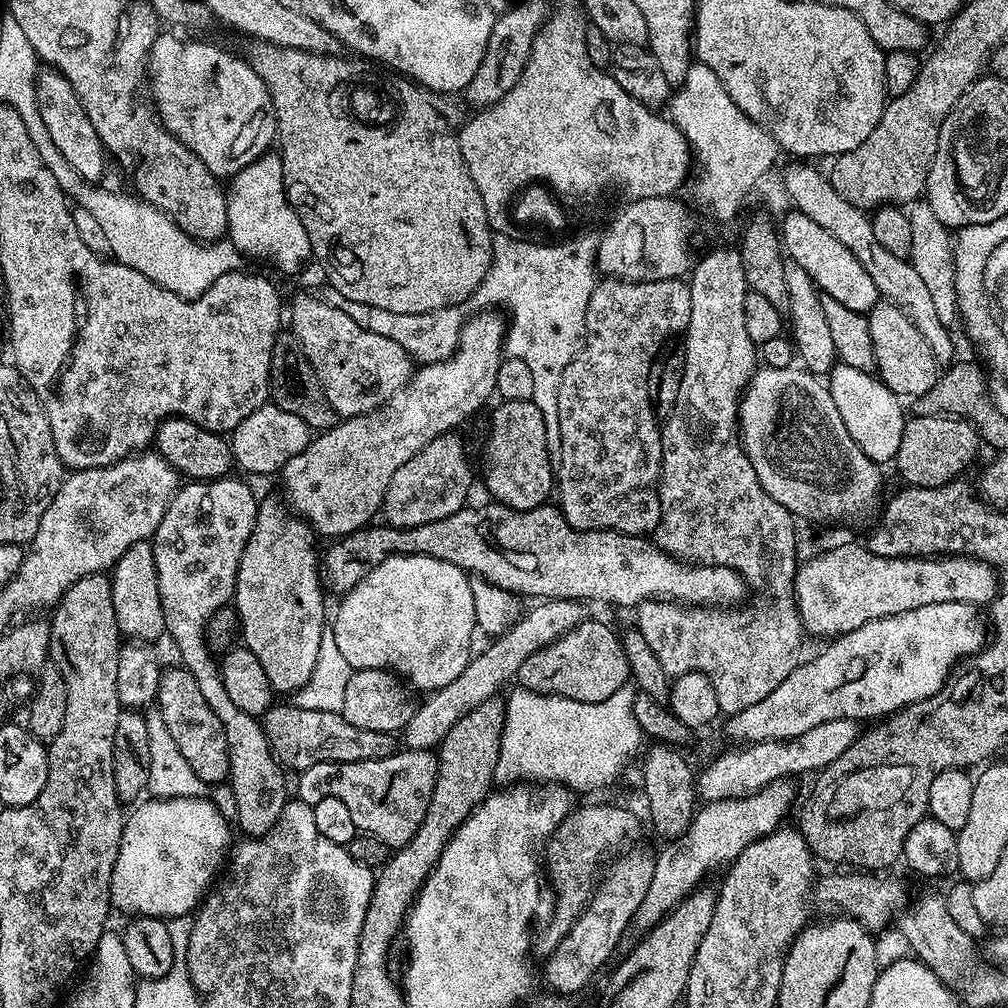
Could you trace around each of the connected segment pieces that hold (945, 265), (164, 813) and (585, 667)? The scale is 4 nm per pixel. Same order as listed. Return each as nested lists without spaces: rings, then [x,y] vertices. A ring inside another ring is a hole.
[[[921,198],[907,209],[910,222],[910,254],[908,260],[918,270],[922,282],[926,285],[934,310],[943,324],[952,326],[957,323],[958,309],[956,307],[956,253],[954,251],[954,236],[942,222],[938,222],[938,214]]]
[[[175,796],[169,800],[148,798],[148,801],[145,799],[139,805],[141,808],[133,816],[131,813],[125,819],[120,853],[112,871],[113,909],[121,908],[122,911],[132,912],[128,914],[136,916],[171,918],[188,916],[203,901],[230,852],[228,824],[224,821],[223,814],[204,799],[200,796]]]
[[[586,618],[553,644],[530,654],[530,658],[522,662],[518,684],[521,688],[537,692],[539,696],[565,696],[578,702],[602,702],[629,680],[621,637],[615,636],[602,621]]]

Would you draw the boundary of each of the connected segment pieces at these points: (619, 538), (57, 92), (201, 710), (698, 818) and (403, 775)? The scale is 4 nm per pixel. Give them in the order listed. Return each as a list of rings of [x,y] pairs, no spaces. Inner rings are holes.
[[[487,502],[477,508],[465,506],[459,508],[450,518],[438,518],[438,522],[426,522],[426,526],[417,528],[394,528],[384,522],[359,528],[348,536],[341,536],[322,556],[322,580],[336,591],[343,594],[351,590],[378,562],[387,556],[398,554],[426,554],[430,558],[442,558],[442,562],[454,562],[464,572],[480,576],[486,582],[493,583],[502,591],[508,591],[517,597],[536,596],[540,600],[601,600],[604,604],[617,604],[620,608],[635,609],[643,600],[671,600],[685,606],[703,606],[732,610],[743,605],[746,585],[742,577],[724,565],[689,564],[668,555],[648,538],[627,536],[610,530],[590,530],[580,532],[572,528],[570,522],[560,512],[555,503],[549,502],[534,510],[514,510],[505,504]]]
[[[44,70],[36,77],[36,97],[38,98],[39,113],[42,120],[46,122],[46,130],[58,146],[62,158],[82,174],[82,178],[93,182],[100,182],[104,176],[104,160],[106,153],[104,143],[98,138],[94,130],[94,122],[86,118],[86,110],[82,110],[82,102],[78,102],[78,94],[74,94],[74,86],[61,72],[55,70]]]
[[[165,667],[160,674],[158,694],[154,701],[160,709],[162,722],[166,722],[166,730],[170,730],[170,738],[174,738],[174,746],[182,750],[182,758],[190,762],[194,774],[204,781],[205,785],[225,783],[230,770],[230,758],[226,746],[226,734],[222,730],[222,722],[218,722],[218,714],[206,706],[206,698],[202,698],[202,690],[198,690],[198,682],[184,669]]]
[[[785,778],[770,782],[762,790],[758,790],[749,796],[735,796],[732,800],[714,800],[705,803],[693,816],[690,826],[677,840],[669,840],[663,846],[660,853],[655,853],[654,878],[650,882],[650,890],[646,890],[646,898],[642,898],[642,906],[634,917],[635,927],[647,930],[654,927],[663,916],[673,912],[684,900],[705,883],[704,876],[711,874],[715,868],[723,869],[729,862],[736,860],[750,842],[754,842],[760,836],[769,836],[777,828],[785,823],[784,815],[792,808],[792,799],[796,792],[792,789],[793,781]]]
[[[397,750],[386,758],[366,762],[318,762],[295,777],[295,799],[307,804],[322,802],[322,798],[342,798],[354,817],[354,826],[364,834],[378,838],[395,850],[406,846],[422,818],[426,818],[426,806],[430,806],[430,794],[436,781],[437,753],[432,750]]]

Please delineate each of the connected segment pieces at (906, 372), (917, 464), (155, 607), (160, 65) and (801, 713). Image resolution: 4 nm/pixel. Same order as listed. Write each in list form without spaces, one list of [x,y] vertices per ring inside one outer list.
[[[881,299],[866,315],[870,326],[870,342],[874,342],[875,375],[899,398],[915,398],[926,394],[926,390],[934,386],[938,365],[926,338],[918,334],[918,326],[914,326],[904,311],[890,300]]]
[[[922,416],[905,419],[898,455],[903,483],[914,488],[940,488],[957,479],[972,464],[976,451],[982,448],[979,432],[965,420],[954,416]]]
[[[147,540],[134,542],[122,558],[110,570],[112,593],[114,594],[114,614],[118,620],[121,637],[132,642],[156,642],[165,635],[162,598],[158,594],[158,570],[154,566],[152,545]]]
[[[157,35],[154,46],[152,47],[152,55],[148,57],[148,76],[150,77],[150,92],[156,95],[154,99],[154,107],[160,117],[160,121],[164,127],[168,129],[172,135],[179,138],[181,142],[195,154],[205,166],[214,173],[218,178],[231,178],[237,175],[242,169],[248,168],[250,162],[254,162],[260,156],[268,152],[267,148],[273,147],[274,141],[277,139],[276,131],[276,112],[272,108],[272,99],[266,90],[266,86],[262,82],[262,78],[255,72],[252,65],[247,59],[231,56],[228,52],[223,52],[220,48],[215,48],[212,44],[199,44],[196,40],[179,40],[176,36]]]
[[[934,602],[930,606],[918,606],[918,610],[906,610],[902,614],[894,614],[886,618],[878,618],[866,622],[862,626],[858,626],[858,630],[850,630],[845,636],[835,637],[831,641],[832,644],[825,652],[817,654],[813,660],[805,659],[796,665],[796,669],[786,678],[786,682],[782,682],[782,686],[778,686],[778,690],[774,690],[774,694],[766,694],[766,698],[762,698],[762,702],[754,702],[754,706],[746,706],[746,710],[731,713],[727,717],[728,732],[737,741],[740,746],[749,744],[761,744],[767,740],[792,740],[798,734],[806,734],[806,730],[814,730],[814,726],[822,726],[822,722],[830,722],[831,720],[854,720],[857,722],[876,722],[881,718],[887,718],[894,712],[906,707],[907,704],[918,702],[922,698],[930,698],[930,694],[934,694],[944,685],[944,681],[948,679],[949,672],[960,663],[961,659],[966,656],[975,656],[986,643],[986,620],[979,616],[977,605],[963,604],[962,602]]]

